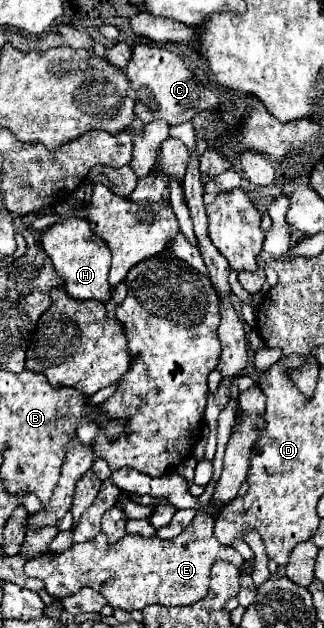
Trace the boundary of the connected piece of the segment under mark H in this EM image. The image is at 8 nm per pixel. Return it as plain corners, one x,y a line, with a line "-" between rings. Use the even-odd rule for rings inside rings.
79,216
61,218
57,224
49,226
41,236
41,246
47,256
53,260
57,274
65,280
65,292
71,292
77,300
111,300
111,286
107,282
109,266
111,266
111,252
95,232
91,232
89,220

